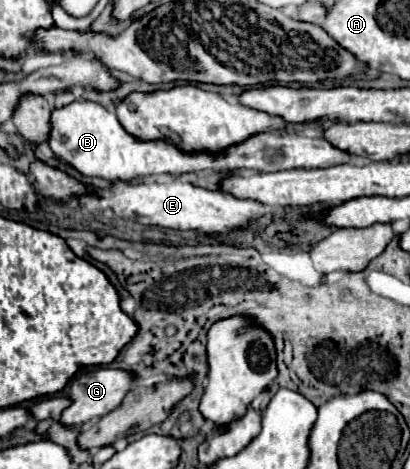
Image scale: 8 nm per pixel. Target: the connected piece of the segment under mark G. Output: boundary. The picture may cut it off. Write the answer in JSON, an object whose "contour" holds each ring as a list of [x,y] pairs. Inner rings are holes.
{"contour":[[[89,369],[89,371],[77,373],[71,381],[73,403],[63,411],[61,423],[83,425],[83,423],[89,423],[97,417],[111,413],[115,407],[119,407],[119,403],[123,401],[123,397],[131,389],[131,385],[133,385],[133,375],[127,371],[121,371],[121,369]]]}

